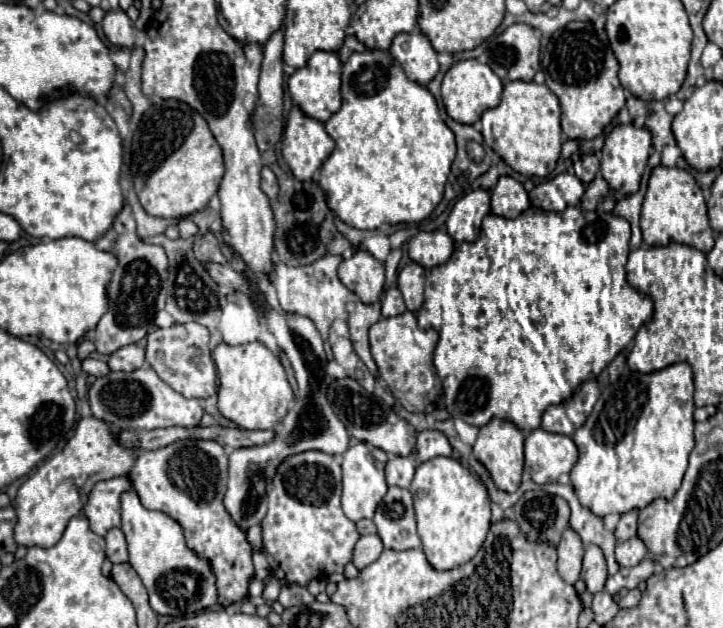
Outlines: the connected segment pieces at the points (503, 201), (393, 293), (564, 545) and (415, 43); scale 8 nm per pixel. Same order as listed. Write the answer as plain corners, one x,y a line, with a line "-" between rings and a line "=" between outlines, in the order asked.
509,175
499,177
497,185
491,191
491,213
505,219
513,219
529,207
529,195
523,185
=
389,287
385,291
385,299
383,299
383,307
381,307
381,315
383,317
395,317
395,315
401,315
405,313
407,307
405,307
405,301
401,297
401,291
397,287
=
565,529
559,545
557,545
557,569
565,583
575,585
581,571
581,559
583,559
583,543
579,535
573,529
=
417,29
413,33
399,33
393,39
389,53
405,69
407,77
419,85
427,85
439,71
435,49

